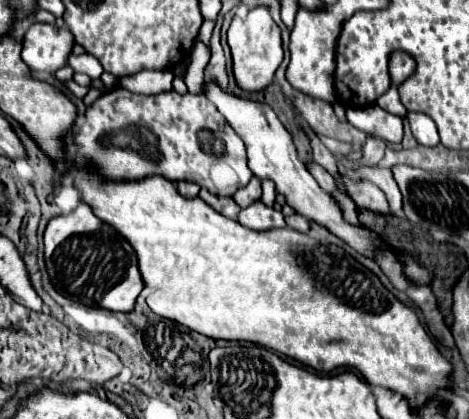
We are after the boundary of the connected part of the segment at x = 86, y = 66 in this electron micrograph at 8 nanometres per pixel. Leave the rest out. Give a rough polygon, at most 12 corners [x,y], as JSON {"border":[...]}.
{"border":[[90,54],[70,56],[74,72],[84,72],[92,80],[104,72]]}

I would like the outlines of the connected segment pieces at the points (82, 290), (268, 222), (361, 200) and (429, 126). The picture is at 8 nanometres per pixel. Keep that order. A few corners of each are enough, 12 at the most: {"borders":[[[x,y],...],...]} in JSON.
{"borders":[[[86,204],[44,230],[54,288],[132,312],[132,246]],[[262,200],[240,210],[238,222],[252,230],[286,226],[284,214]],[[344,174],[350,198],[358,208],[388,214],[386,196],[370,180],[352,180]],[[408,112],[410,130],[418,144],[434,148],[440,142],[430,116]]]}

